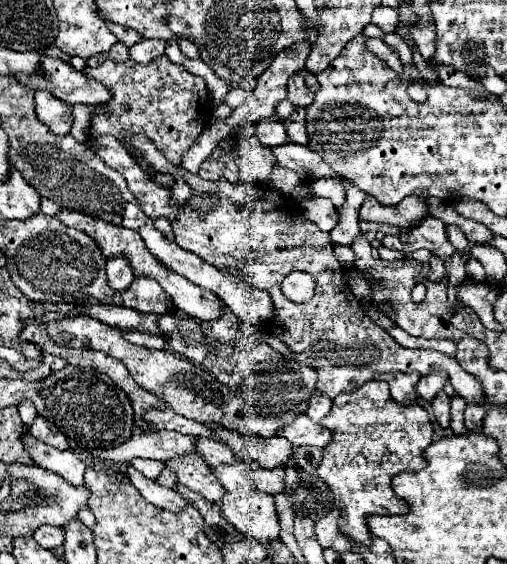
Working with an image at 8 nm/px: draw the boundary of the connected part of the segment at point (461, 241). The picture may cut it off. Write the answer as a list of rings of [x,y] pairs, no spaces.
[[[446,225],[446,235],[448,235],[448,241],[452,243],[452,247],[456,247],[456,251],[466,251],[468,249],[468,239],[462,233],[460,227]]]

